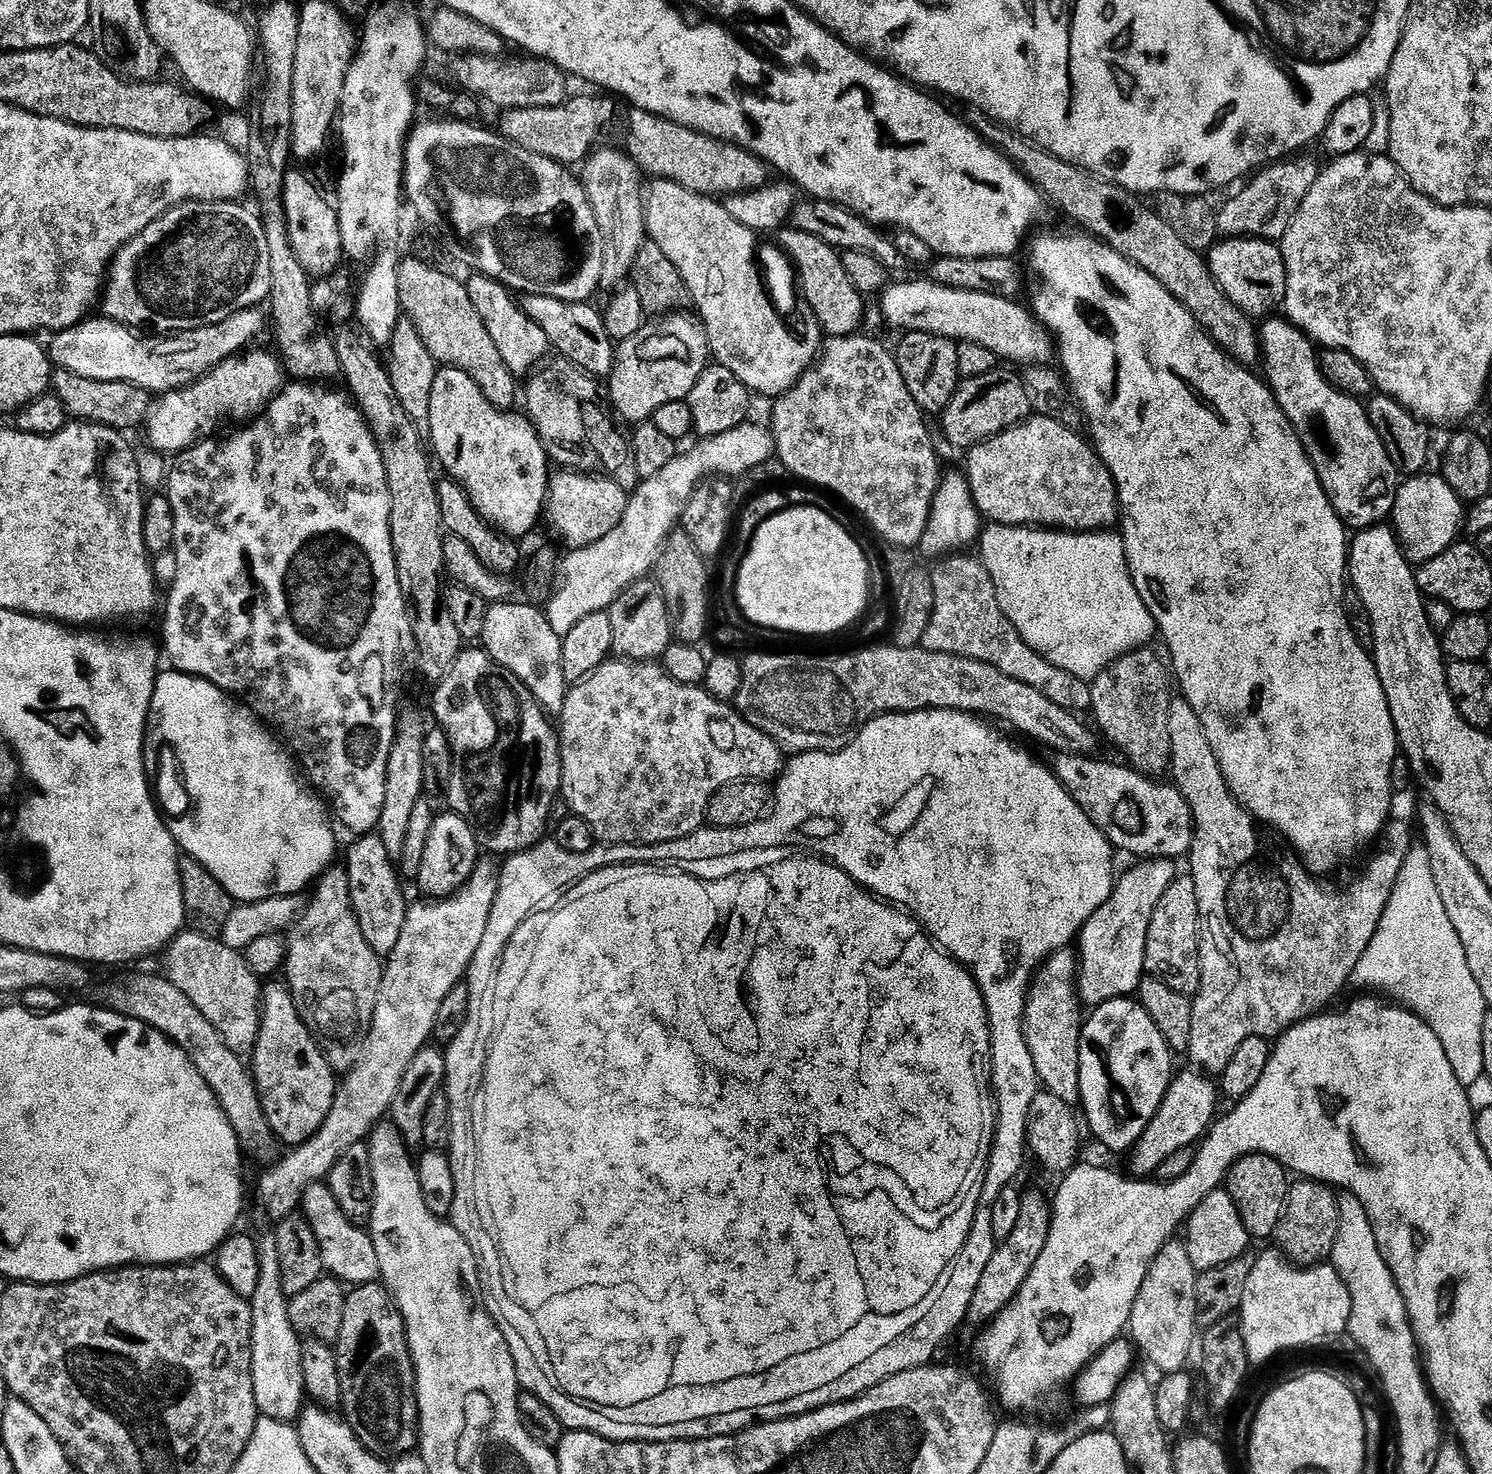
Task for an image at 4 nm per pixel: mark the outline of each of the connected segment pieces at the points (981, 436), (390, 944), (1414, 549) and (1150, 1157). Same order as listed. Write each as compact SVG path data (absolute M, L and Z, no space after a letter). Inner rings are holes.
M997 370L983 378L961 380L960 389L950 400L944 413L944 436L956 448L967 450L978 444L1017 428L1033 415L1030 406L1030 394L1026 394L1026 385L1019 375Z
M369 834L359 837L355 841L356 845L348 852L348 877L350 878L350 898L354 914L358 918L358 926L362 926L362 938L366 938L366 943L370 945L370 950L382 958L387 958L398 946L398 940L402 938L402 928L406 926L408 917L409 901L404 901L404 888L400 885L400 876L396 873L394 857L386 850L386 846L380 840L379 835Z
M1421 474L1405 479L1397 487L1394 510L1390 517L1391 527L1400 542L1404 557L1413 566L1421 566L1438 558L1438 554L1457 543L1464 523L1465 501L1456 496L1454 490L1450 490L1443 475L1428 475Z
M1195 1070L1187 1071L1181 1076L1179 1073L1173 1079L1158 1114L1154 1114L1150 1126L1146 1126L1146 1130L1141 1134L1140 1141L1131 1148L1127 1159L1129 1158L1128 1168L1132 1171L1129 1173L1133 1177L1155 1177L1159 1173L1160 1167L1166 1162L1166 1158L1170 1158L1170 1154L1178 1154L1178 1150L1183 1148L1192 1148L1217 1119L1217 1085L1209 1077Z

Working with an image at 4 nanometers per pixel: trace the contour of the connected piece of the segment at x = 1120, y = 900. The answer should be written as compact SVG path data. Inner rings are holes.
M1132 872L1119 877L1116 887L1112 890L1112 896L1090 918L1088 925L1078 937L1078 959L1080 971L1078 973L1078 987L1080 998L1085 1005L1095 1006L1104 1004L1107 1000L1128 998L1139 989L1141 980L1145 979L1144 959L1146 958L1146 934L1150 930L1150 918L1154 918L1154 910L1164 894L1164 888L1148 888L1144 880L1136 880Z

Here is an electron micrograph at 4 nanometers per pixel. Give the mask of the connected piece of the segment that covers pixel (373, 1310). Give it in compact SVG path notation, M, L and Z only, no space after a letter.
M383 1283L361 1284L353 1287L347 1293L345 1302L345 1312L342 1314L342 1328L340 1339L334 1345L334 1355L338 1362L338 1374L342 1382L342 1394L339 1396L339 1403L344 1403L343 1419L354 1430L354 1434L362 1442L362 1446L366 1446L366 1450L370 1450L375 1456L385 1458L399 1458L415 1453L418 1448L417 1444L417 1428L420 1423L420 1414L416 1411L416 1368L412 1365L412 1355L408 1349L408 1331L404 1325L404 1319L399 1308L396 1307L395 1300L392 1299L392 1293L388 1291Z

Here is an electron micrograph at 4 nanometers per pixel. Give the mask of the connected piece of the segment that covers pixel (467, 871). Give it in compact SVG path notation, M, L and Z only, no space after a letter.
M448 810L445 813L445 816L440 816L433 822L432 829L424 840L424 853L420 856L420 869L416 872L421 894L428 896L424 898L432 902L448 900L461 892L474 874L476 865L482 860L482 849L476 841L473 828L455 812Z

